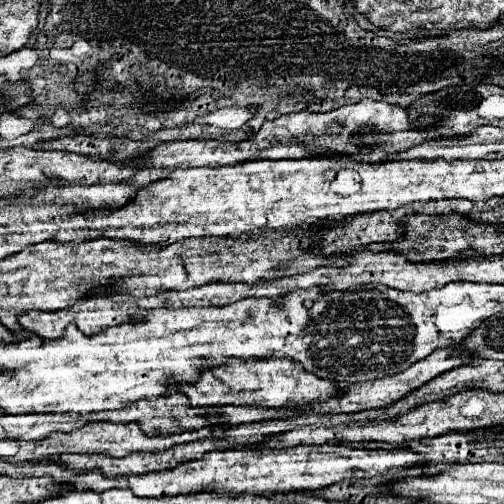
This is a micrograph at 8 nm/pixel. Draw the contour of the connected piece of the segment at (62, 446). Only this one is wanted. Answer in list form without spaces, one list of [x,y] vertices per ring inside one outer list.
[[[88,423],[80,429],[74,429],[72,433],[52,433],[46,439],[40,441],[20,441],[18,451],[8,457],[8,461],[40,461],[52,455],[62,455],[62,453],[104,453],[110,457],[126,457],[130,453],[160,453],[176,447],[178,443],[188,443],[194,441],[194,433],[184,431],[184,433],[172,433],[172,435],[146,435],[138,423]]]

